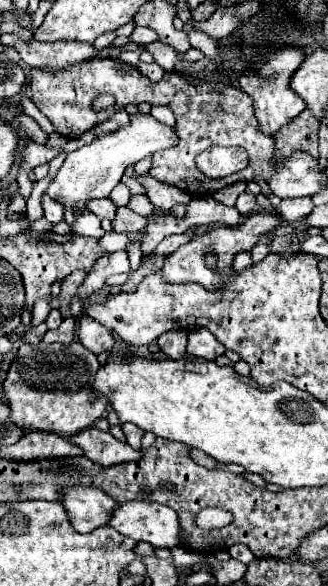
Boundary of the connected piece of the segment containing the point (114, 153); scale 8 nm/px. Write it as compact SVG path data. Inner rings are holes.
M133 113L129 117L129 125L113 131L113 133L105 133L95 137L89 145L79 147L77 151L69 153L65 157L63 167L59 169L57 177L51 181L47 195L53 197L59 203L71 205L73 209L83 209L83 205L89 199L97 199L97 197L109 197L111 189L121 181L123 171L137 163L139 159L153 155L159 149L169 149L171 145L177 145L177 133L175 127L167 127L163 123L159 123L153 115L143 115L143 113Z

